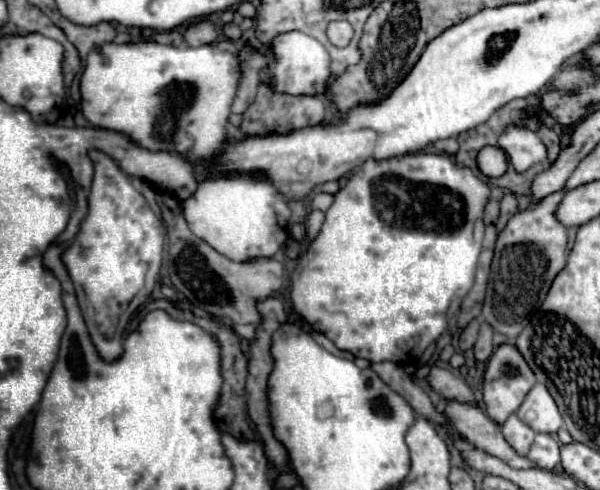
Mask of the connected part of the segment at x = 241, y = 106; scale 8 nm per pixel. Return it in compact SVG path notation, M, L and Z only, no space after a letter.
M244 48L238 56L242 62L242 76L240 76L240 88L236 92L236 100L232 104L234 114L242 114L254 102L256 90L264 78L262 68L266 66L266 56L260 52L252 52Z

